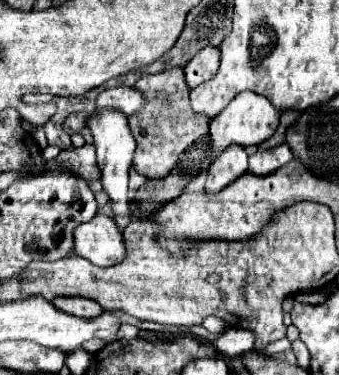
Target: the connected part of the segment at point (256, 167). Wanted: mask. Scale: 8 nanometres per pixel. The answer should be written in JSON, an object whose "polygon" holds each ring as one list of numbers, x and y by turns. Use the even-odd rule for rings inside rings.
{"polygon":[[286,143,274,147,274,149,268,149,268,151,256,151,254,155,250,155,250,169,248,171,252,175,264,177,264,175,270,175,270,173,278,171,292,157,294,155,292,155,292,151,290,151,290,147]]}

